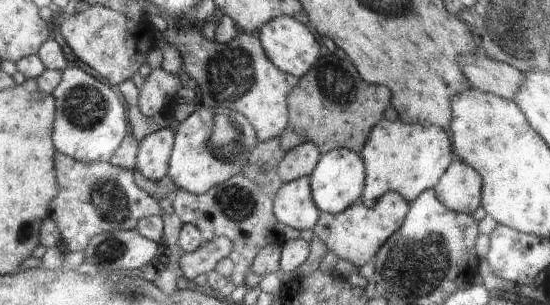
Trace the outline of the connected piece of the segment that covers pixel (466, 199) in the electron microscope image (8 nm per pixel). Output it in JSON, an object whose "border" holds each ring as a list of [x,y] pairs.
{"border":[[[452,161],[433,188],[442,205],[455,212],[472,215],[481,206],[480,187],[480,175],[473,167]]]}

